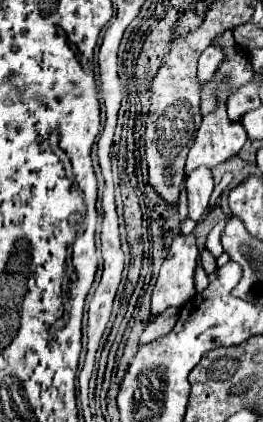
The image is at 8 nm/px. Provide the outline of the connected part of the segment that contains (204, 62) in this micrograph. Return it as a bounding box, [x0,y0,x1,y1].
[197,47,223,83]

